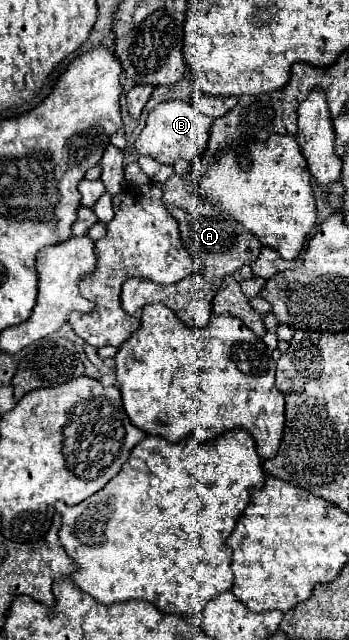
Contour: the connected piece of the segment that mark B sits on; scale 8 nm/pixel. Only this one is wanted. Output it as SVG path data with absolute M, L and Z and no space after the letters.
M168 100L168 102L156 104L150 110L150 114L146 118L146 126L140 132L140 136L136 138L134 148L138 154L148 154L162 164L174 164L178 158L190 162L206 150L210 126L212 126L212 118L198 112L198 108L194 108L194 104L184 102L184 100Z

